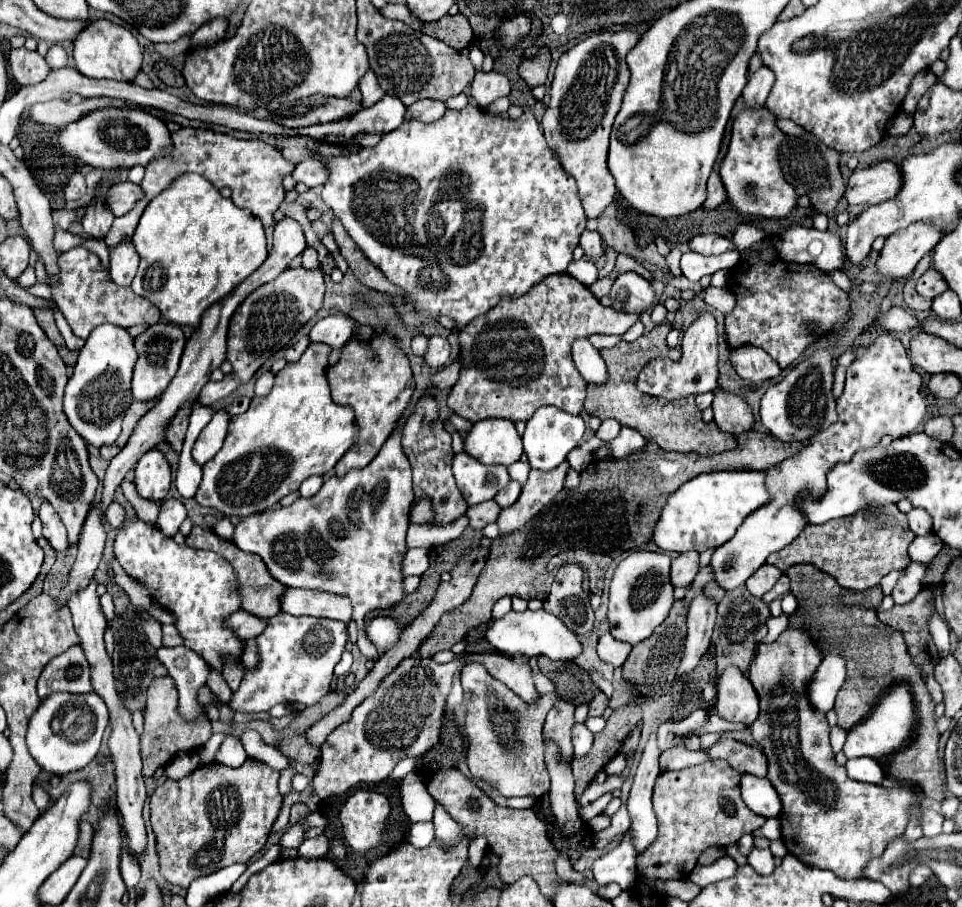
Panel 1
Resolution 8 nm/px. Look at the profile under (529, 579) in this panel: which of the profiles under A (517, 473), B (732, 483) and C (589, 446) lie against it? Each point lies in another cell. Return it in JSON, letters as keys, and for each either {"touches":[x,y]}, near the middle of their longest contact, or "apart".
{"A":"apart","B":{"touches":[690,480]},"C":{"touches":[586,466]}}

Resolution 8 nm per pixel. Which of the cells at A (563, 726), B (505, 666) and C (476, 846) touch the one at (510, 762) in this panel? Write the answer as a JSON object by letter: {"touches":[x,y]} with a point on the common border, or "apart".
{"A":{"touches":[545,718]},"B":{"touches":[503,682]},"C":"apart"}

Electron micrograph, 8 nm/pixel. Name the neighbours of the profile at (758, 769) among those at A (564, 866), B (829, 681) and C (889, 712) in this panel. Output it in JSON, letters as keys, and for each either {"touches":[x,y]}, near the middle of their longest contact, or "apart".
{"A":"apart","B":"apart","C":"apart"}

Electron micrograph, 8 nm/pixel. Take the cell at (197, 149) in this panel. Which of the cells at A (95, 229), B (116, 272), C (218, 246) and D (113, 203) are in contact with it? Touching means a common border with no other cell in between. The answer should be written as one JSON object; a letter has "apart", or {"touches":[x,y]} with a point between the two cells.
{"A":{"touches":[109,229]},"B":{"touches":[119,243]},"C":{"touches":[168,186]},"D":{"touches":[135,203]}}

